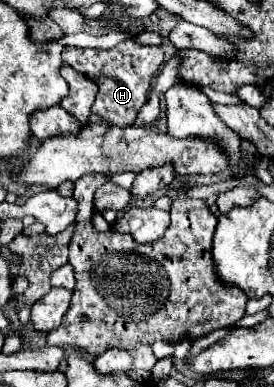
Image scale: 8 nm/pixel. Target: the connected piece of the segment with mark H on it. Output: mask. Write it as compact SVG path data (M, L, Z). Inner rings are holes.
M136 37L121 41L111 49L82 49L82 47L64 47L62 61L74 67L78 73L94 79L100 87L92 113L102 117L110 125L128 127L134 123L138 111L148 101L148 89L154 73L164 63L164 51L158 45L142 45Z

